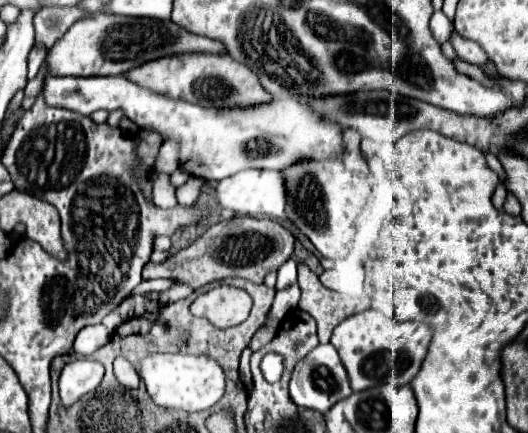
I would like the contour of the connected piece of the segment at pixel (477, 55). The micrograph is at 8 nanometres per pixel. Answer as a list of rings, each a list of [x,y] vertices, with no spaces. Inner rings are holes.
[[[454,32],[454,40],[450,40],[450,42],[454,44],[458,56],[460,56],[464,62],[470,62],[470,64],[480,66],[480,68],[488,64],[488,56],[486,56],[486,52],[484,52],[476,42],[466,40],[466,38],[458,36],[456,32]]]

